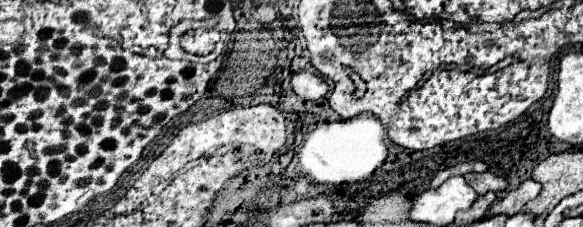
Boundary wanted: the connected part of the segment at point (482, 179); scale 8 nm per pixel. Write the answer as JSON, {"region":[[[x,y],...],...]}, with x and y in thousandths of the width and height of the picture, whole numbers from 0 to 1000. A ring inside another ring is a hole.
{"region":[[[828,758],[828,767],[798,767],[801,811],[818,846],[818,855],[835,855],[839,837],[859,846],[870,828],[870,793],[846,767],[846,758]]]}

